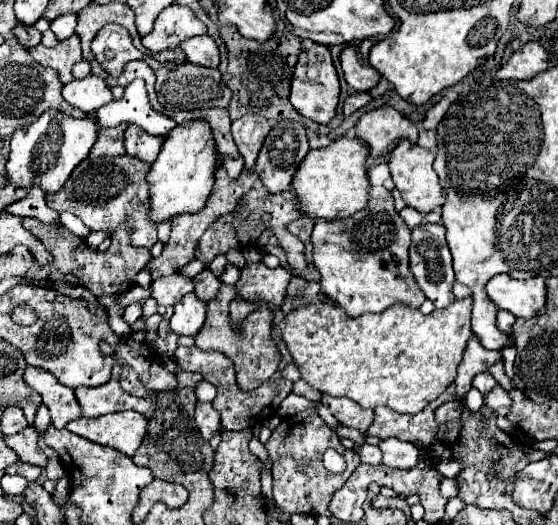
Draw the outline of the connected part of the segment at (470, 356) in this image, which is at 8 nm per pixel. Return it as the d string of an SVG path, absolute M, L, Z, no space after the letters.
M472 337L467 343L467 349L463 353L463 361L459 365L459 375L455 379L457 395L463 399L465 393L471 388L471 381L475 375L487 371L491 365L501 361L501 351L491 351L481 347L479 339Z

